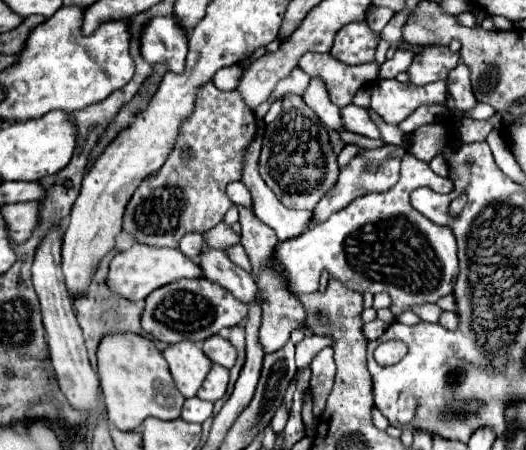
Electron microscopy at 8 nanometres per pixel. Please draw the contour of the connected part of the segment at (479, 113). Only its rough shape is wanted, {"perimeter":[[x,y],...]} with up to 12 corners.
{"perimeter":[[477,102],[466,113],[467,118],[487,120],[495,110],[485,103]]}

